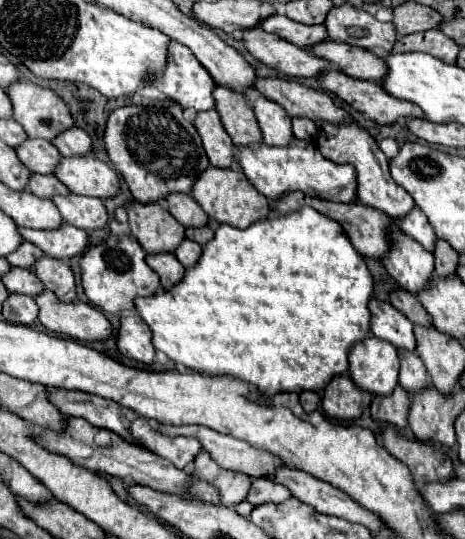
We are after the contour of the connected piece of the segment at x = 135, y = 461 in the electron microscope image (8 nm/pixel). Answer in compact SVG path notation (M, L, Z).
M67 417L67 425L61 429L61 433L55 433L53 429L41 429L41 433L33 435L33 441L39 445L45 445L45 449L65 455L69 457L75 465L85 467L89 471L97 471L97 473L109 473L113 477L123 479L125 483L137 483L137 485L145 485L151 487L155 491L165 491L165 493L177 493L185 499L195 499L195 497L187 497L187 493L183 493L183 485L187 485L187 473L173 467L167 459L147 451L147 449L139 449L139 445L131 445L129 441L123 441L117 433L111 433L109 429L99 429L87 421L83 421L81 417Z

